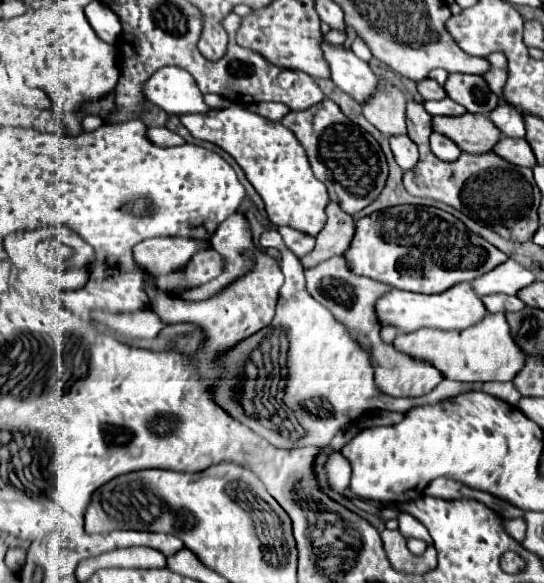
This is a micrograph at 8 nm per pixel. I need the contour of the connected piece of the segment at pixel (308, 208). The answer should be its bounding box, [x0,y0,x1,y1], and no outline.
[179,105,329,235]

